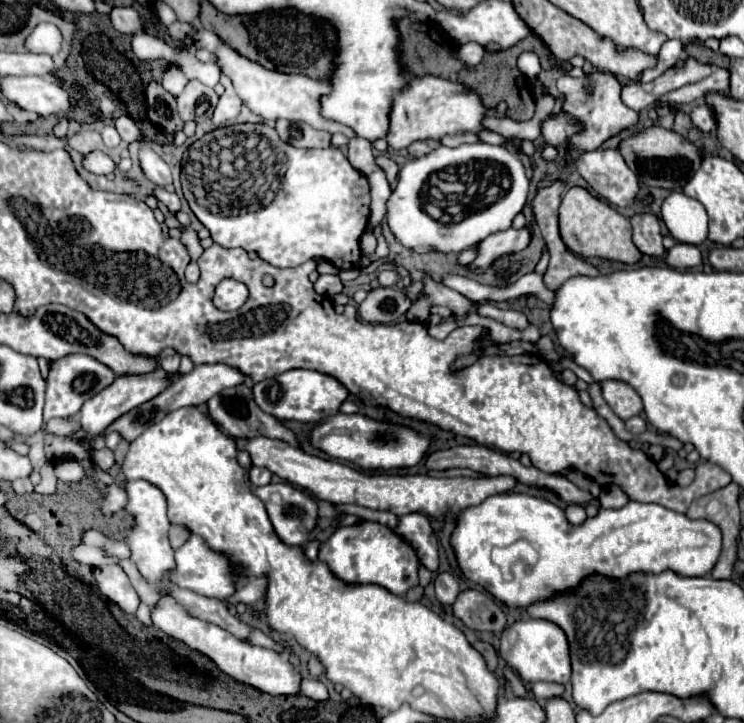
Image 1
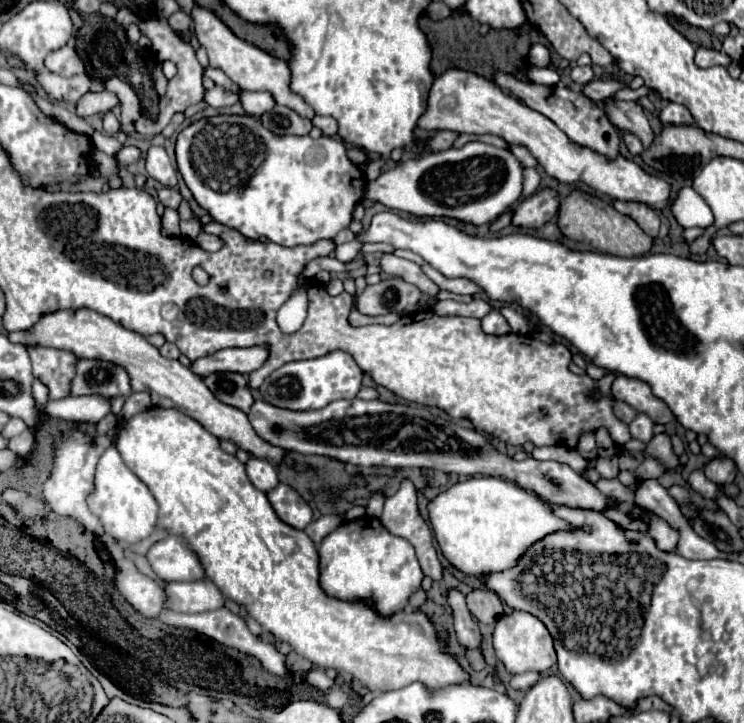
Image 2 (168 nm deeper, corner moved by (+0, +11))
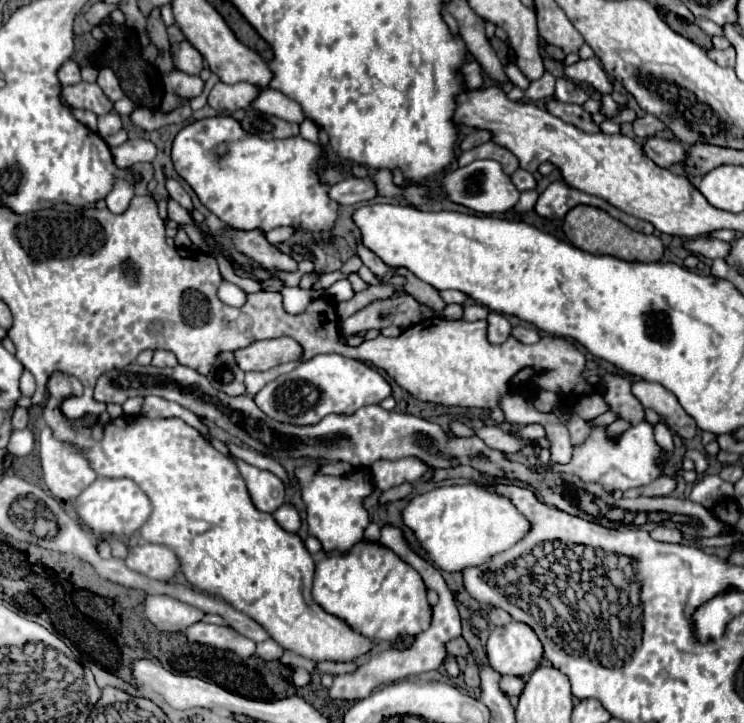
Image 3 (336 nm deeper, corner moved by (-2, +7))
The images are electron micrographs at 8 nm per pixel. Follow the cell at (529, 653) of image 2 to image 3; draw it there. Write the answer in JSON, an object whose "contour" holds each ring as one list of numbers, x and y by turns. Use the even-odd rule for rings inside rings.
{"contour":[[523,622,497,626,487,636,487,662,501,676,527,678,543,658,537,634]]}

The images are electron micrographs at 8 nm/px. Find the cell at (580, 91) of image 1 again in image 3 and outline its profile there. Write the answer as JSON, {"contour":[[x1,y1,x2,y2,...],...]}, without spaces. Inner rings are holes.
{"contour":[[647,138,643,150,657,166,663,168,669,168,687,158,687,148,683,144,665,138]]}

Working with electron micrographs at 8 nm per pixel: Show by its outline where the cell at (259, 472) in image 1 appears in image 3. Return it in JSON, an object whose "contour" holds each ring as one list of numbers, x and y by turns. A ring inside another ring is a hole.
{"contour":[[237,460,237,468,241,470,241,476,245,478,247,490,251,494,251,500,257,510,273,514,277,508,281,508,283,496,285,496,285,486,275,474,249,466,243,460]]}

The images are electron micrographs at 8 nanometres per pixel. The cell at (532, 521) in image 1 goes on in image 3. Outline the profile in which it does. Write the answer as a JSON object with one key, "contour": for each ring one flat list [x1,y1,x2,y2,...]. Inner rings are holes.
{"contour":[[475,484,441,486,419,494,401,510,401,520,415,534,433,564,445,572,479,566,491,556,511,548,529,530,529,522,517,512,511,500]]}

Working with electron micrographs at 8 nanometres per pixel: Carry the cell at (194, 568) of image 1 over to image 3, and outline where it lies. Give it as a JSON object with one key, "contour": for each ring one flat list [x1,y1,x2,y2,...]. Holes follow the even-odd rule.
{"contour":[[141,544,131,546,129,554,125,558,127,568,141,572,155,580,171,580,175,572,179,572,179,560,177,556,159,544]]}

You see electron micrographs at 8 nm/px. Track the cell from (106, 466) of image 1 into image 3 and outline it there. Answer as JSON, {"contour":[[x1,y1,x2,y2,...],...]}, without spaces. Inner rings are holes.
{"contour":[[97,478,75,498,79,518,95,532,109,536,133,536,149,518,151,502,141,488,127,478]]}

